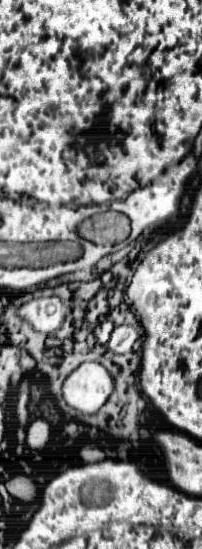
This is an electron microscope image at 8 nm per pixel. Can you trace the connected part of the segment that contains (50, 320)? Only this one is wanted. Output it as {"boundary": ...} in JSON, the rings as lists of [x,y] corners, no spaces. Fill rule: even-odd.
{"boundary":[[[46,297],[46,299],[32,299],[24,303],[18,315],[26,319],[36,331],[44,335],[54,335],[66,319],[66,309],[60,297]]]}

